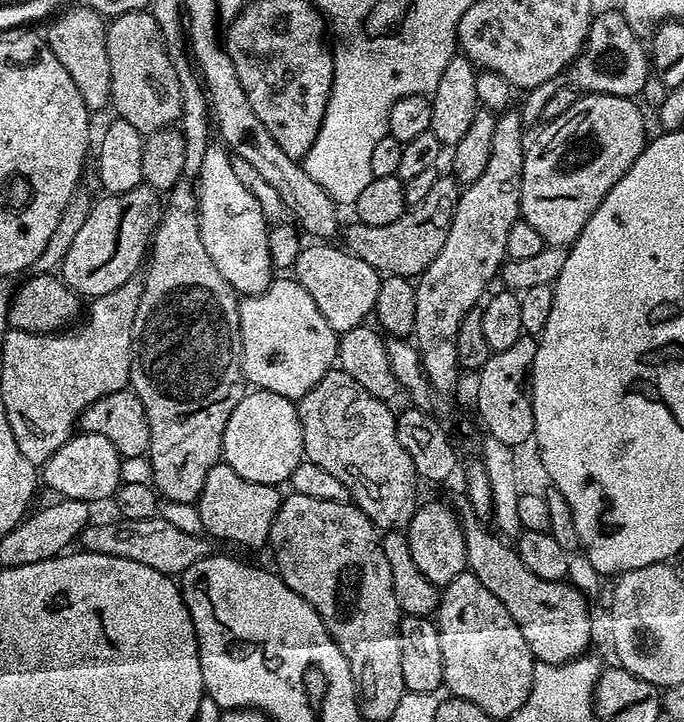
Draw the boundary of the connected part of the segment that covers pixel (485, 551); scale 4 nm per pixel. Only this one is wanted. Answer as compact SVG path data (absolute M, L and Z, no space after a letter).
M475 519L464 520L464 541L466 542L466 558L468 559L467 571L472 572L506 606L506 614L518 622L518 630L522 630L522 638L526 638L526 646L530 646L533 660L541 664L564 664L568 660L575 660L577 656L585 655L589 651L588 643L592 640L592 616L588 613L589 597L581 592L575 584L564 580L543 580L538 578L522 562L511 543L505 542L499 535L491 536L479 528Z

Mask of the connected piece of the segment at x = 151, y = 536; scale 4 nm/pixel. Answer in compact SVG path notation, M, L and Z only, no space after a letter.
M159 514L141 520L121 519L120 524L89 523L80 535L78 544L83 551L94 554L110 554L114 558L130 558L130 562L142 562L150 570L176 578L183 574L194 562L210 554L209 541L203 535L185 534L170 526Z

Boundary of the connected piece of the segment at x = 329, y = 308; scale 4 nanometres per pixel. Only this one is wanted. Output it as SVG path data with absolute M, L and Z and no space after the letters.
M332 242L308 243L301 247L296 259L295 280L306 294L310 294L310 298L314 298L314 306L322 310L322 318L330 322L336 333L354 330L375 313L382 273L343 247L335 248Z

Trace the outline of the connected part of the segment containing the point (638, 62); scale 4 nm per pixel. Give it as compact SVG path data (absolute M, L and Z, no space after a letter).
M623 11L600 12L592 17L592 24L584 39L584 46L566 69L567 83L577 93L614 94L639 97L650 77L650 59L641 37L626 22Z

